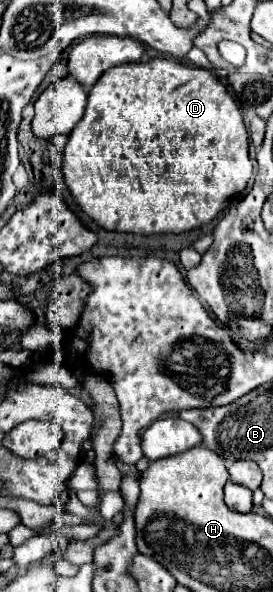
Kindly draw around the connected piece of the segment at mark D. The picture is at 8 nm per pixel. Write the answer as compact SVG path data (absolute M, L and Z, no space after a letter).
M170 57L108 69L92 87L88 105L86 89L74 77L62 77L38 97L34 111L32 131L40 139L52 139L58 133L68 135L80 121L70 133L64 151L64 179L80 209L108 231L156 235L196 229L216 219L216 215L246 189L252 175L248 131L224 83L208 69L184 65Z

